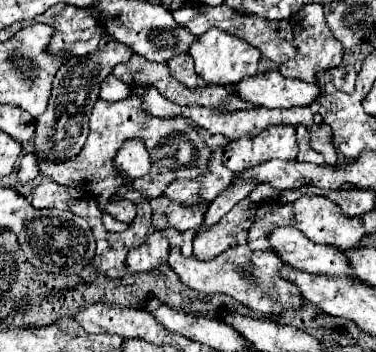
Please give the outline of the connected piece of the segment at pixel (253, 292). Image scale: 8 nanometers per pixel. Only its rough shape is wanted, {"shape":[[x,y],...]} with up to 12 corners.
{"shape":[[171,248],[191,290],[229,294],[277,318],[305,306],[275,252],[229,248],[211,262]]}

